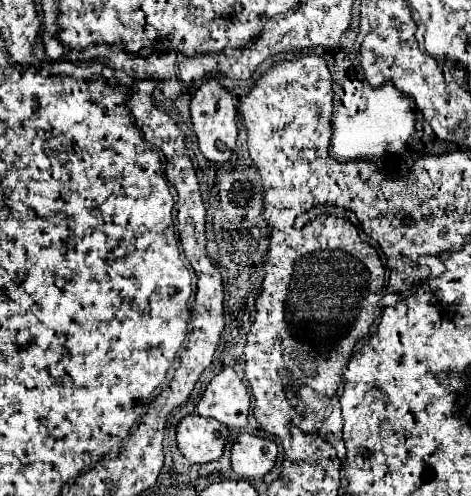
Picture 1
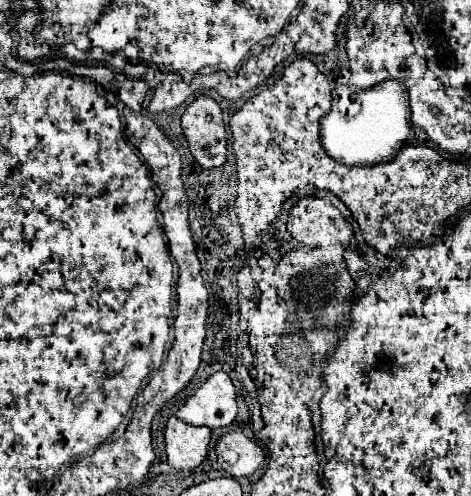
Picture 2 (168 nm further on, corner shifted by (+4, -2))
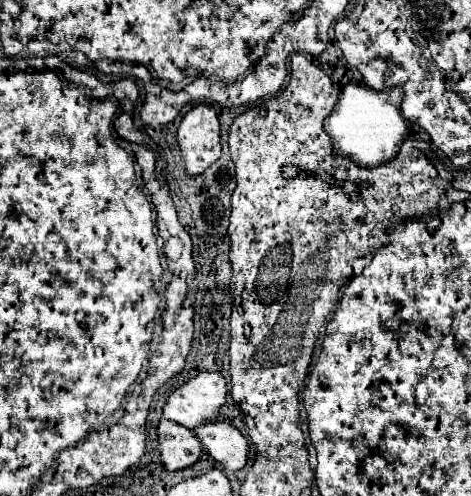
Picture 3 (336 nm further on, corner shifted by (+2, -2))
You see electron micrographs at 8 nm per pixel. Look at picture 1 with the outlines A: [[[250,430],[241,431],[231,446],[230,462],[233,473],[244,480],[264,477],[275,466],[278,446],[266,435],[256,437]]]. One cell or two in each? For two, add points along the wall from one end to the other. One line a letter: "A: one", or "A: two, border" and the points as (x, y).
A: one

